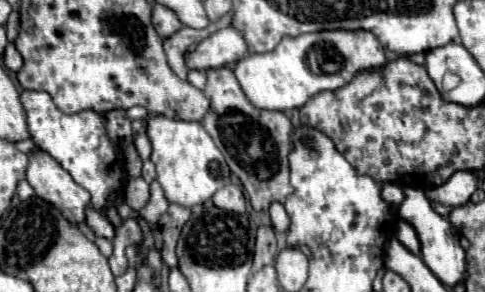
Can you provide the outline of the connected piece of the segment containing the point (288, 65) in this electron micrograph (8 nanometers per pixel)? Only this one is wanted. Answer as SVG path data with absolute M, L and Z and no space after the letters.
M325 30L301 34L297 38L283 38L273 52L251 54L237 62L235 76L255 108L261 110L293 110L305 106L315 94L337 90L349 84L357 74L367 70L381 70L387 66L385 50L371 32Z

